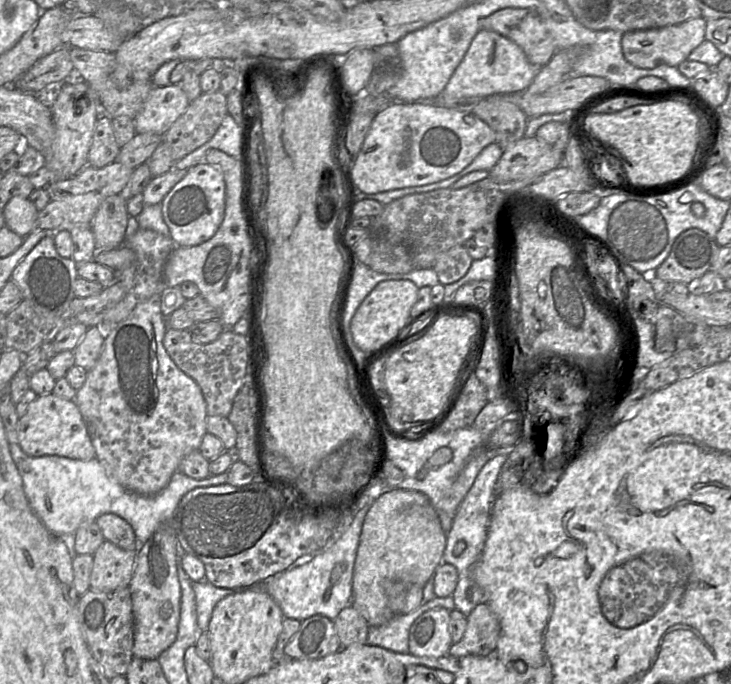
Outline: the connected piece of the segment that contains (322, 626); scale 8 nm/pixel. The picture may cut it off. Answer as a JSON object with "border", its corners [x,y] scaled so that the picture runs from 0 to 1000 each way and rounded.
{"border":[[[430,899],[412,909],[410,918],[389,947],[393,962],[434,965],[468,947],[457,908]]]}

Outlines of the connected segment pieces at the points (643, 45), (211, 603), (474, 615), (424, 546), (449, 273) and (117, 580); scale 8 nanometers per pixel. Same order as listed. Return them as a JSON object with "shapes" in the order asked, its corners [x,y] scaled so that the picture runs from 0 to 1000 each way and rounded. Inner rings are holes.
{"shapes":[[[[956,25],[926,37],[856,47],[850,60],[852,80],[871,99],[892,101],[902,95],[926,98],[941,88],[944,77],[964,58],[966,38],[967,29]]],[[[282,848],[264,851],[274,923],[285,923],[291,892],[297,882],[324,863],[295,858]]],[[[657,882],[639,901],[636,925],[628,939],[617,943],[613,956],[632,961],[665,959],[677,955],[684,921],[680,899],[666,882]]],[[[528,715],[508,738],[499,756],[483,836],[482,886],[506,917],[520,915],[540,898],[532,889],[532,861],[540,852],[581,857],[603,825],[610,800],[610,781],[599,750],[587,728],[568,716]]],[[[624,358],[601,373],[592,393],[601,414],[611,417],[631,408],[640,398],[646,382],[635,360]]],[[[142,791],[127,810],[123,863],[153,864],[176,858],[187,803],[171,804]]]]}

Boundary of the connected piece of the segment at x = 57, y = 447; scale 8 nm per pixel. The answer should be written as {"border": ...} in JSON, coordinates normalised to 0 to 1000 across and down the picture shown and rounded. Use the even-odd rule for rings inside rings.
{"border":[[[73,575],[52,579],[38,592],[36,604],[25,615],[26,652],[40,667],[55,668],[79,665],[97,671],[124,673],[131,668],[130,656],[123,643],[118,618],[104,588],[78,579]]]}

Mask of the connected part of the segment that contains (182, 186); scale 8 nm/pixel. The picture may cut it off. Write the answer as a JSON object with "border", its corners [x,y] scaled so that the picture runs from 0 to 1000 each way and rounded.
{"border":[[[272,238],[256,249],[256,254],[224,288],[222,313],[233,338],[233,348],[242,361],[268,360],[285,352],[302,329],[309,300],[309,269],[300,244]]]}

